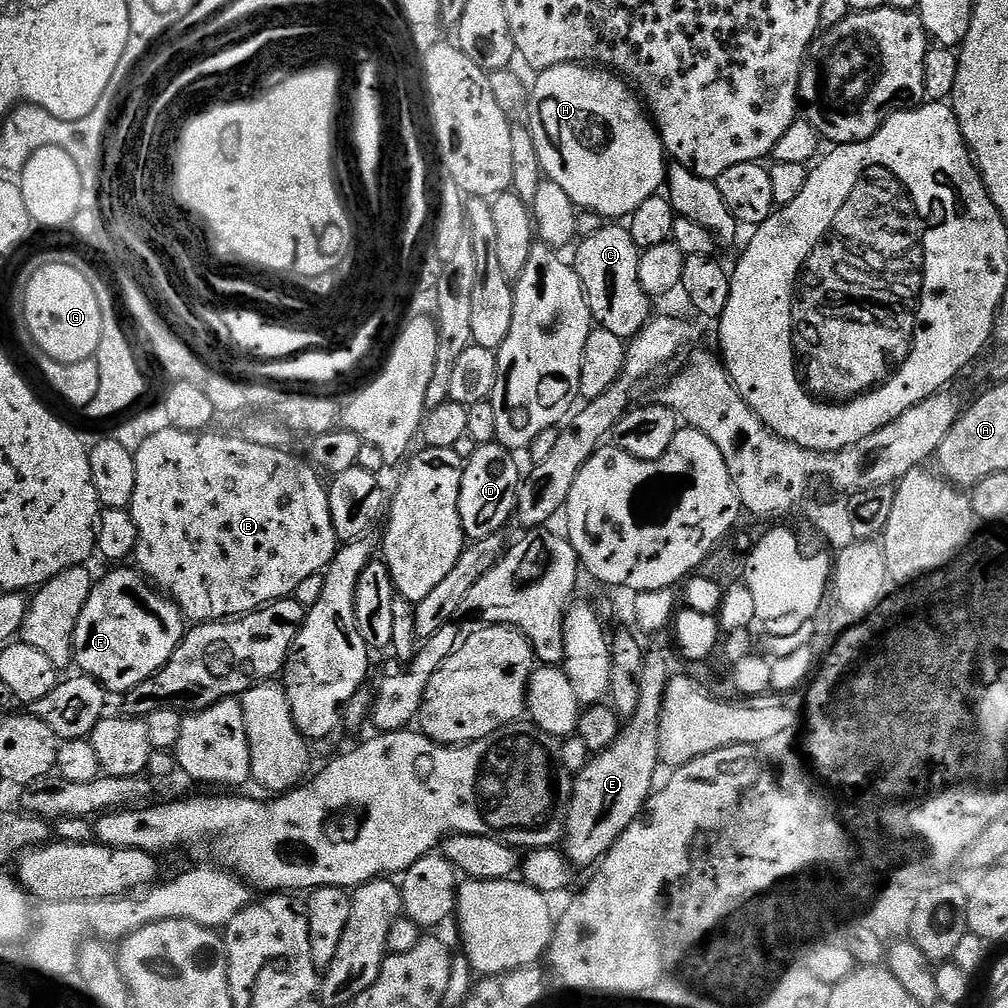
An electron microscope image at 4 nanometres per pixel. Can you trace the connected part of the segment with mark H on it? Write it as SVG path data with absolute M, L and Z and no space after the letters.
M563 64L562 66L548 68L535 78L537 80L530 84L530 91L526 96L526 113L528 112L526 123L534 138L534 150L538 150L540 170L547 179L553 180L558 186L562 186L562 190L566 190L566 194L570 194L570 198L575 202L577 209L585 212L596 212L609 221L616 222L621 219L619 216L631 217L632 212L638 210L638 206L642 206L642 202L646 202L646 198L657 195L665 187L669 161L666 159L660 134L656 131L656 126L652 123L639 95L621 77L600 66Z

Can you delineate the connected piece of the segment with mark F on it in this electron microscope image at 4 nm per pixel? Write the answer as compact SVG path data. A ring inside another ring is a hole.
M118 566L104 578L100 577L92 587L90 598L86 600L82 615L75 626L74 646L72 647L73 663L85 676L94 677L105 691L118 696L134 690L142 682L146 682L174 654L186 631L186 617L172 600L157 590L135 567Z

